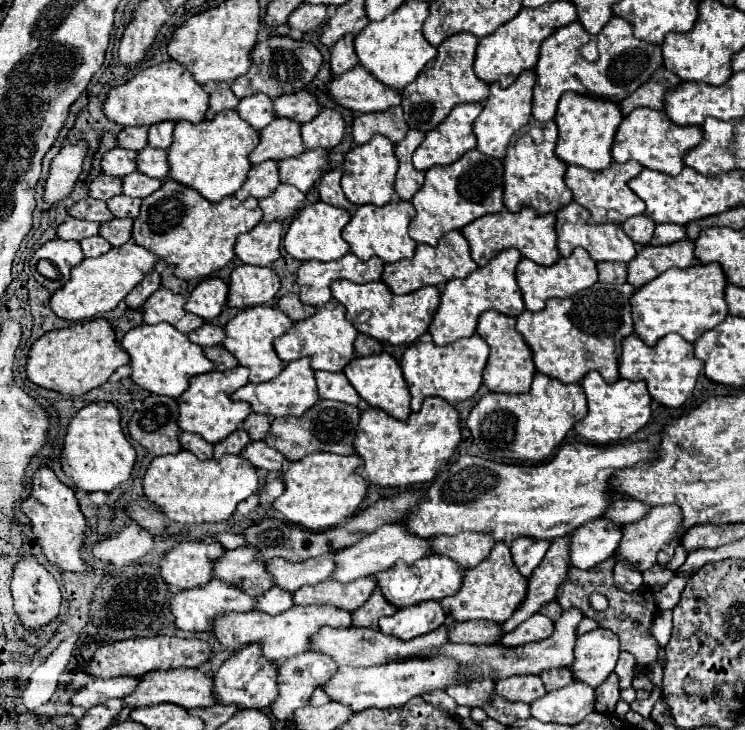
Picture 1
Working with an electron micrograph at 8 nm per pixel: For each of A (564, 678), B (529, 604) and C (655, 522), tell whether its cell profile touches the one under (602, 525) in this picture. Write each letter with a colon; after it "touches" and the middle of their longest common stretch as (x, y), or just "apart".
A: apart
B: touches (568, 551)
C: touches (619, 541)

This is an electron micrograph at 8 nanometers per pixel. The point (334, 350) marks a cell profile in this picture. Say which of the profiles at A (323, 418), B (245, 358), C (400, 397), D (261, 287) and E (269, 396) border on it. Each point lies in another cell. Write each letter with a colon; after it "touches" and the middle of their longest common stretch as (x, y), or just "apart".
A: apart
B: touches (278, 338)
C: touches (347, 363)
D: apart
E: touches (300, 358)

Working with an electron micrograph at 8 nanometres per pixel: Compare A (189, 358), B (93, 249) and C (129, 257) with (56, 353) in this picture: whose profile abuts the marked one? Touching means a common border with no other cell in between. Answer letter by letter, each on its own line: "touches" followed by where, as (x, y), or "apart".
A: touches (125, 351)
B: apart
C: touches (87, 319)

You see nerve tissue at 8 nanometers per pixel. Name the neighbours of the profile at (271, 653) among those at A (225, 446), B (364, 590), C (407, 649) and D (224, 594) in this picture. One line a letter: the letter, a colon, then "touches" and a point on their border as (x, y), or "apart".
A: apart
B: touches (324, 604)
C: touches (321, 627)
D: touches (225, 614)

